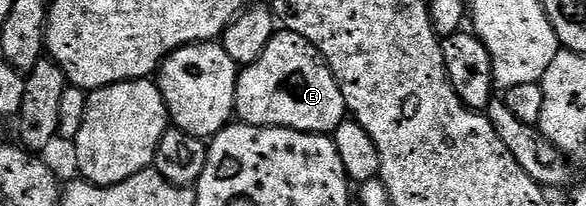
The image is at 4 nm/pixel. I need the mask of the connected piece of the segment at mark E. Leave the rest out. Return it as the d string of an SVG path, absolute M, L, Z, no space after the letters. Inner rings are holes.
M276 32L252 65L239 70L235 92L235 117L245 125L274 125L277 129L296 129L302 133L334 134L348 116L339 80L327 66L317 47L301 35Z

